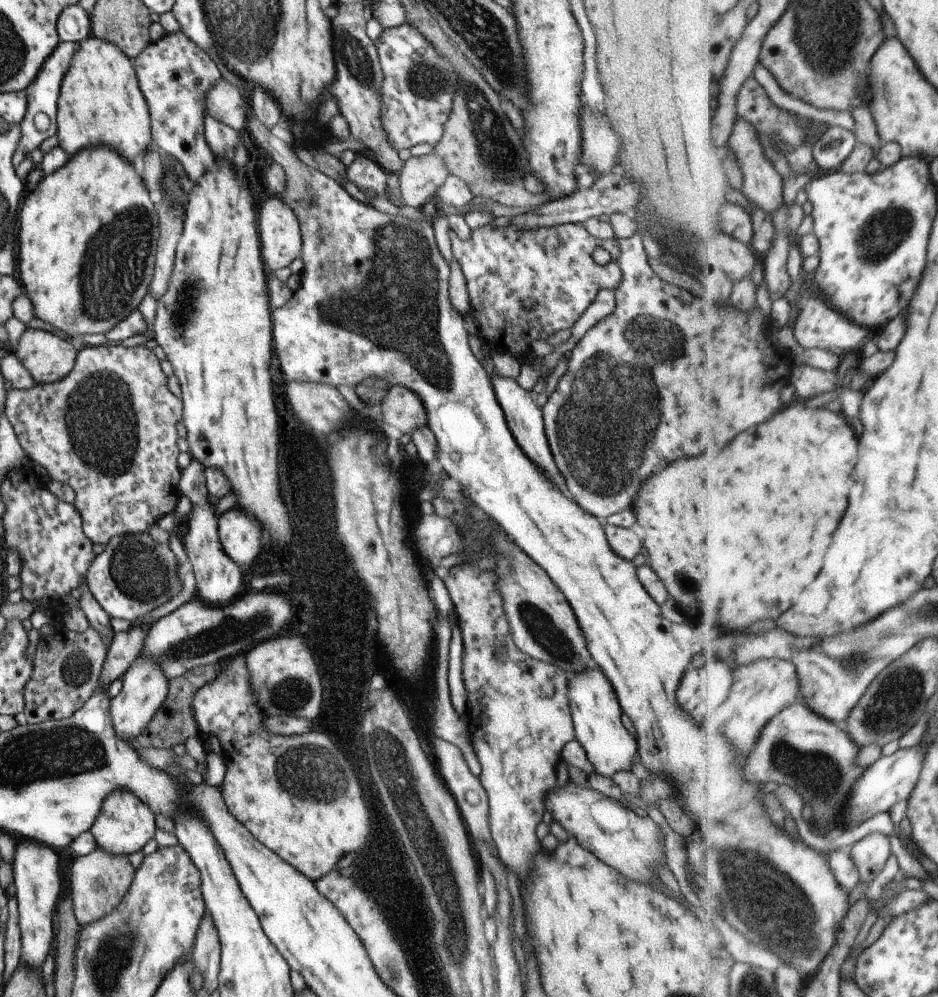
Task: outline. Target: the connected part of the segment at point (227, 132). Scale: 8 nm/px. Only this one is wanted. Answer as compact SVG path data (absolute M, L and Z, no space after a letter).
M207 115L205 116L204 130L206 142L215 156L231 159L232 153L236 150L236 144L239 142L239 132Z

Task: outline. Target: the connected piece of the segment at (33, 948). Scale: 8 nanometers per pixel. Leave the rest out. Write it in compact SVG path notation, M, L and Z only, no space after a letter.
M19 839L15 841L15 855L12 863L16 900L18 903L19 926L21 930L20 964L30 970L41 970L50 948L55 942L55 909L59 902L60 862L56 851L46 844L32 840Z

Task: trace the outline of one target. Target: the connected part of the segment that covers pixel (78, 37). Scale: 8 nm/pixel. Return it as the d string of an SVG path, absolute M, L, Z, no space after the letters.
M79 4L68 6L60 13L56 30L58 31L60 43L79 43L92 35L91 20Z

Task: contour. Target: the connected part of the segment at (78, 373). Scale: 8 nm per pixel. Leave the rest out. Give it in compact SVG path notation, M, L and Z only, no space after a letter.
M117 343L98 347L79 346L73 369L62 380L52 382L52 384L37 384L30 390L13 389L7 392L6 416L12 424L12 429L28 461L40 464L48 472L50 478L64 482L74 490L76 498L73 504L82 516L84 534L93 544L98 544L98 542L102 545L108 544L114 536L118 535L148 534L159 518L176 510L176 505L182 495L180 490L181 470L177 465L180 450L177 444L179 437L176 425L182 422L183 402L181 398L174 396L169 391L168 377L162 371L160 363L154 351L144 345L125 347Z

